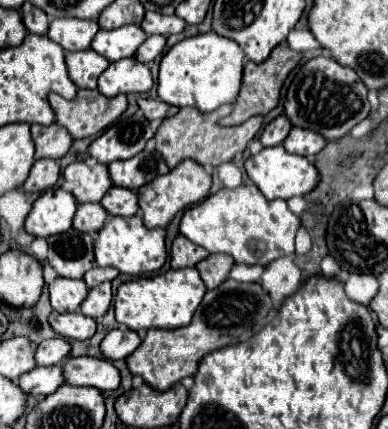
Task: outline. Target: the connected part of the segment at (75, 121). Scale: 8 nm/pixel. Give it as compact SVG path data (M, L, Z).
M78 90L74 100L66 100L58 94L50 94L48 102L56 114L56 122L62 124L72 138L88 138L88 136L96 136L100 134L104 128L108 128L128 106L126 96L118 94L114 100L102 96L98 90Z

